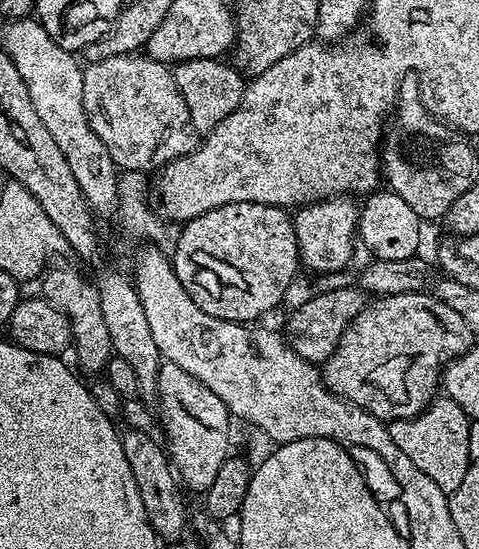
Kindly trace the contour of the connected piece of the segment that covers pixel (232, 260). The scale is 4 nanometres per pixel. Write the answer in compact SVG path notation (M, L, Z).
M233 202L182 225L173 267L181 286L189 290L189 298L205 314L247 324L282 302L295 280L295 271L301 268L295 221L287 212L278 204Z

